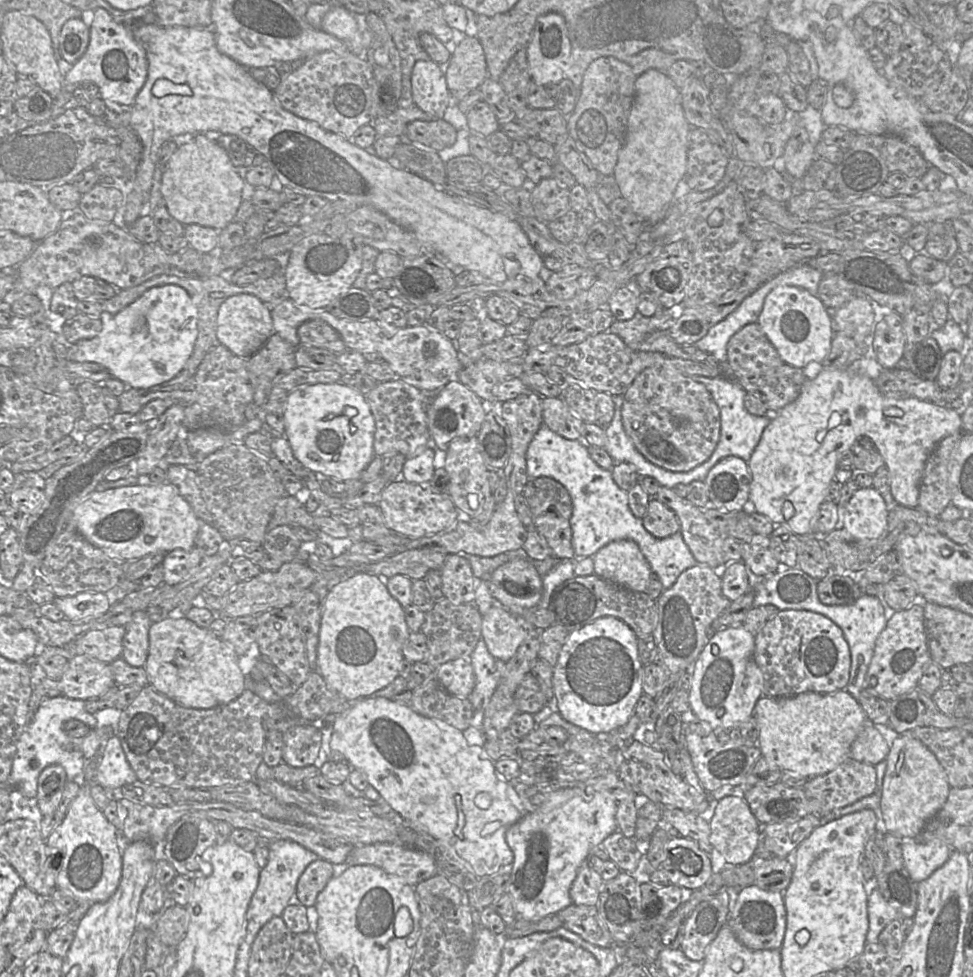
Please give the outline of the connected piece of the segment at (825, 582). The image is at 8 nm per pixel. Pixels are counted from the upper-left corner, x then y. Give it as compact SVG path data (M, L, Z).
M829 574L817 581L817 593L825 605L851 605L862 595L862 589L852 577Z

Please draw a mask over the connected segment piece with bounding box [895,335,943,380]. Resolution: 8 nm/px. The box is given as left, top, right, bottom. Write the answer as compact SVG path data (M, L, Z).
M930 335L913 347L907 347L903 358L895 367L908 369L918 377L936 380L943 354L936 340Z

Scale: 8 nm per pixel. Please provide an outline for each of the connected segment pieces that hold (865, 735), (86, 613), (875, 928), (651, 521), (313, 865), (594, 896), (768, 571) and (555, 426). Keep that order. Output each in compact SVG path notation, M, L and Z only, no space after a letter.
M867 719L861 732L851 745L850 757L876 766L879 762L886 759L889 750L890 747L876 725Z
M82 592L74 596L56 597L56 606L71 622L85 622L105 615L110 607L106 593Z
M874 888L868 896L867 943L877 943L880 933L891 921L903 918L905 917L887 902L879 889Z
M655 497L650 498L643 525L656 538L665 538L680 531L676 514Z
M317 858L311 862L300 876L294 901L306 908L315 906L317 897L333 877L334 866L330 862Z
M584 864L578 870L570 887L571 902L576 905L596 906L604 883L595 870Z
M755 533L750 541L742 543L742 561L757 577L770 576L780 567L771 550L770 537Z
M560 397L542 398L541 403L543 422L550 430L568 440L580 439L585 423Z

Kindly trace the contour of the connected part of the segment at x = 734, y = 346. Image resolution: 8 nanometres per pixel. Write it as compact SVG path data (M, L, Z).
M759 323L747 324L731 337L727 362L737 381L759 378L784 363Z

